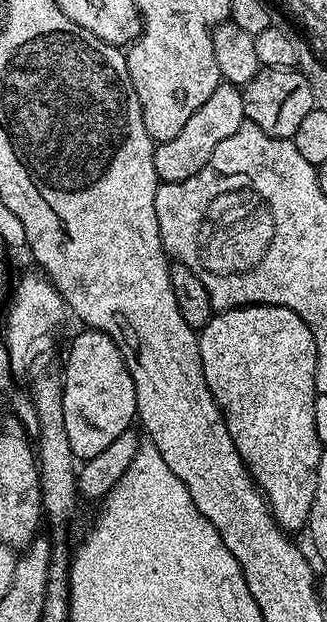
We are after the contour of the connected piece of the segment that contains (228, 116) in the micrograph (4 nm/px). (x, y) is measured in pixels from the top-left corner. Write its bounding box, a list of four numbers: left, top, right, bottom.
[154,82,246,182]

